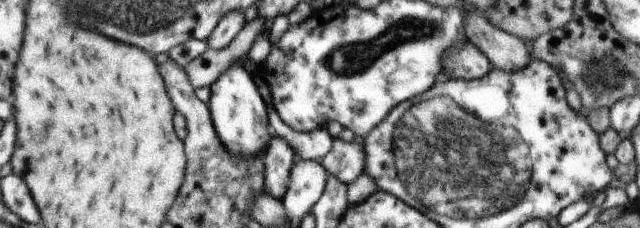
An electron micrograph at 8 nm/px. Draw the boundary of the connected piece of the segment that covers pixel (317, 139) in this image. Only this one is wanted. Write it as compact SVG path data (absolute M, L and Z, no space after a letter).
M269 103L269 117L272 132L279 136L295 155L295 159L320 161L329 153L332 137L325 128L315 128L308 132L298 132L281 121L273 103Z

